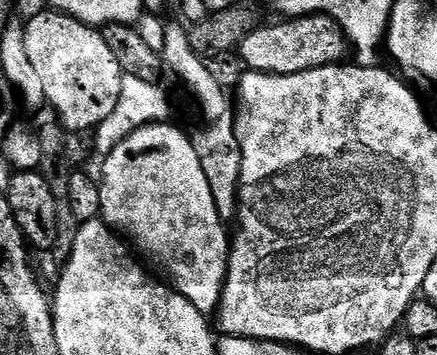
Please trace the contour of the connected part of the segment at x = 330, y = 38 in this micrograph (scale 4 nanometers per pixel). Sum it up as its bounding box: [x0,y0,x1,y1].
[238,16,350,74]

